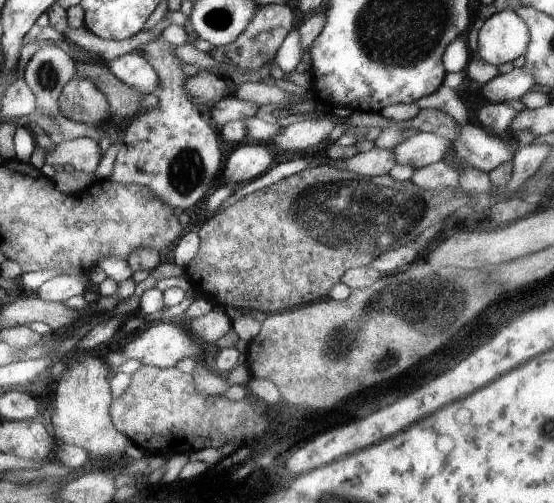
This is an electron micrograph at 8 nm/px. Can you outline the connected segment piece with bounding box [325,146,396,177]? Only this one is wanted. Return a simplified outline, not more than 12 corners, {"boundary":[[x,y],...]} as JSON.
{"boundary":[[374,146],[325,165],[364,177],[387,174],[390,150]]}

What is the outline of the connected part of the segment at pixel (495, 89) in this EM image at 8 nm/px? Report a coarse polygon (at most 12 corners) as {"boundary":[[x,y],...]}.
{"boundary":[[519,65],[480,86],[491,103],[507,103],[529,92],[534,81]]}

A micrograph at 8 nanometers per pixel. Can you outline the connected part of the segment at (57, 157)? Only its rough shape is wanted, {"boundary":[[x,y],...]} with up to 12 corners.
{"boundary":[[77,137],[46,152],[44,164],[93,173],[102,156],[95,139]]}

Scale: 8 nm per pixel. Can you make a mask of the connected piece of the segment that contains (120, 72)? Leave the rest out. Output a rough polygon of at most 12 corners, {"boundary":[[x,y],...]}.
{"boundary":[[135,52],[106,64],[137,92],[156,92],[158,76]]}

